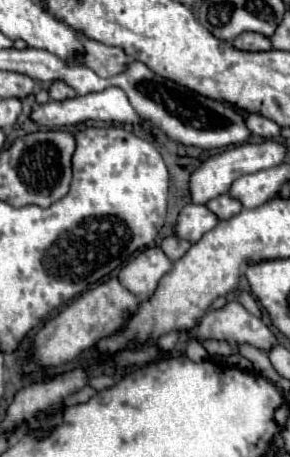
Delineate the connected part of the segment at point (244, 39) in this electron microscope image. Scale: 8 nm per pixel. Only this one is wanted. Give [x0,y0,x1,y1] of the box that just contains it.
[233,33,271,51]

